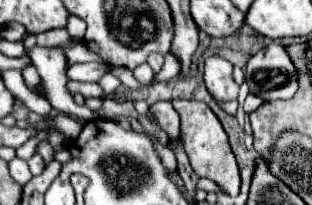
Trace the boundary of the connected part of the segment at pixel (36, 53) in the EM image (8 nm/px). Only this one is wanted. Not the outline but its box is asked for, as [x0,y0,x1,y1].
[26,46,98,120]

